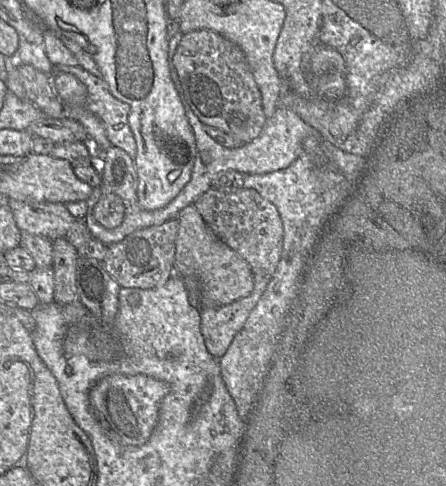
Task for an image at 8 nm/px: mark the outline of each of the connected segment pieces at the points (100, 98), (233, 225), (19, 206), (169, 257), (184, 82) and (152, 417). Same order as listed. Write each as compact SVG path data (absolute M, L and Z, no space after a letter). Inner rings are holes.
M80 65L54 66L51 76L56 73L70 73L86 86L85 108L101 120L112 146L123 149L134 160L137 146L128 121L130 106L111 94L102 77L91 74Z
M241 188L224 193L208 190L193 204L212 231L250 265L253 275L272 276L277 268L282 247L283 225L275 206L256 190Z
M10 200L15 222L22 233L39 235L50 240L66 237L75 217L60 202Z
M178 218L158 226L135 230L120 242L107 246L102 261L106 271L122 288L153 289L164 285L174 273Z
M198 29L183 34L172 64L189 107L204 125L226 132L242 145L259 136L267 117L260 90L240 47L213 30Z
M114 374L97 382L90 390L90 405L103 433L125 447L138 447L151 436L160 404L169 391L166 382L143 375Z

